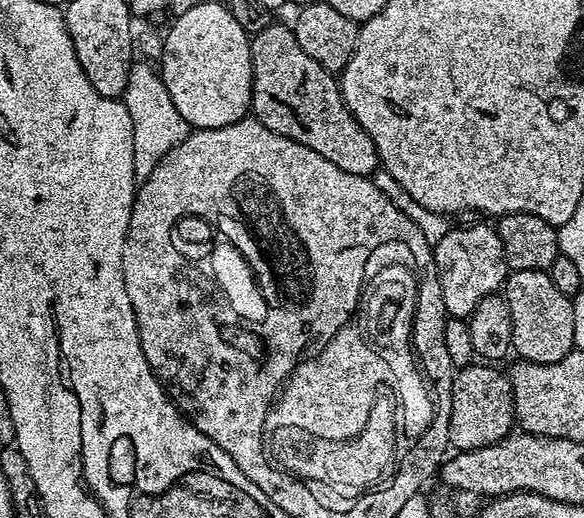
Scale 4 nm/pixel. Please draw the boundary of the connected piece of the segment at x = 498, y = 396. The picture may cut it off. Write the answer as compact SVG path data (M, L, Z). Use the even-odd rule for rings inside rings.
M473 362L452 377L448 442L453 449L465 452L497 444L513 431L516 411L512 387L507 375L488 362Z

